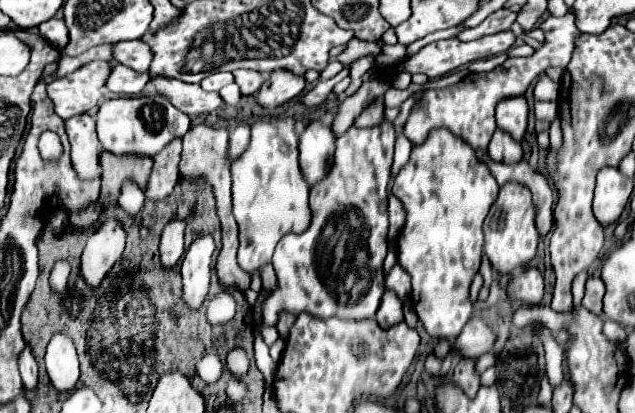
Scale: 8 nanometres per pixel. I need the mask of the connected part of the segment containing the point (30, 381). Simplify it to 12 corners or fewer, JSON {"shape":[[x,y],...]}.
{"shape":[[29,343],[19,355],[23,387],[33,391],[37,381],[37,361]]}

